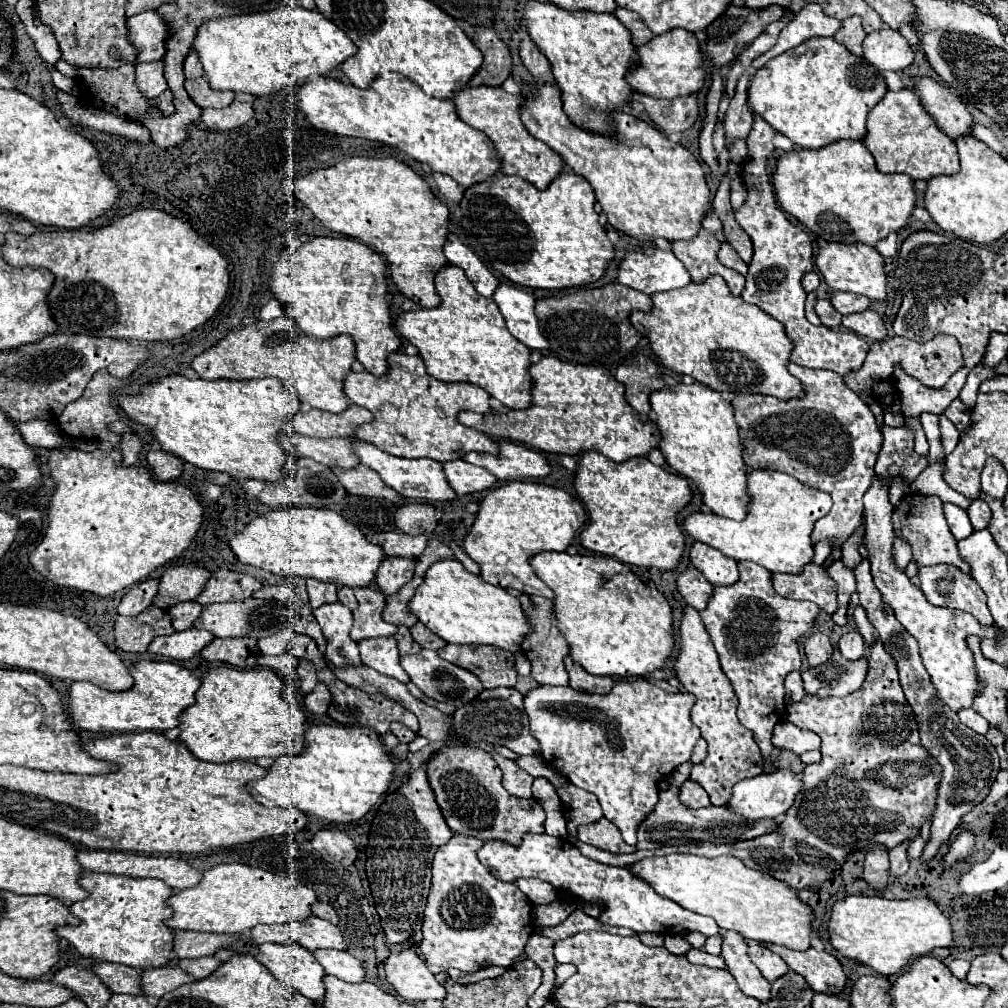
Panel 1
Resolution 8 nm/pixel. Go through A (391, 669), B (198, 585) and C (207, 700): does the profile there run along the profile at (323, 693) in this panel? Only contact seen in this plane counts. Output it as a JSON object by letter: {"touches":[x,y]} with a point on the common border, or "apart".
{"A":"apart","B":"apart","C":{"touches":[304,708]}}

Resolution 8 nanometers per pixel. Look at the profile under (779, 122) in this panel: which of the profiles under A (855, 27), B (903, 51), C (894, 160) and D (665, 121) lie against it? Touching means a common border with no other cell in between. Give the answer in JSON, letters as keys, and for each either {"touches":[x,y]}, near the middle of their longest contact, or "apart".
{"A":{"touches":[846,47]},"B":{"touches":[871,64]},"C":{"touches":[868,113]},"D":"apart"}

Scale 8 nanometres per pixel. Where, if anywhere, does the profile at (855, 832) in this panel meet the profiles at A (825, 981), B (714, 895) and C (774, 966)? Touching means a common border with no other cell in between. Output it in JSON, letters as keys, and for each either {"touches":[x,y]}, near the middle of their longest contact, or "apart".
{"A":"apart","B":{"touches":[766,873]},"C":"apart"}

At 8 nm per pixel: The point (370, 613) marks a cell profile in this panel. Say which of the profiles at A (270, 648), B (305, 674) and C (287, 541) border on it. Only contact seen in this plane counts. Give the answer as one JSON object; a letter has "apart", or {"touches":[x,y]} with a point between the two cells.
{"A":"apart","B":"apart","C":{"touches":[363,586]}}

